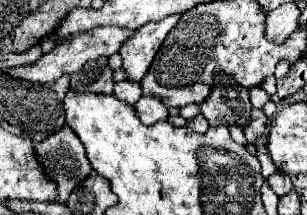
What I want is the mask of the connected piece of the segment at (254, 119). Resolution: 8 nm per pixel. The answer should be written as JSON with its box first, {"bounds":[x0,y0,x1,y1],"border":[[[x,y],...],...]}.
{"bounds":[244,109,268,143],"border":[[[252,109],[250,111],[250,123],[244,129],[244,135],[246,135],[248,143],[254,143],[256,135],[262,137],[262,131],[266,129],[266,123],[268,123],[268,119],[266,119],[266,115],[260,109]]]}

